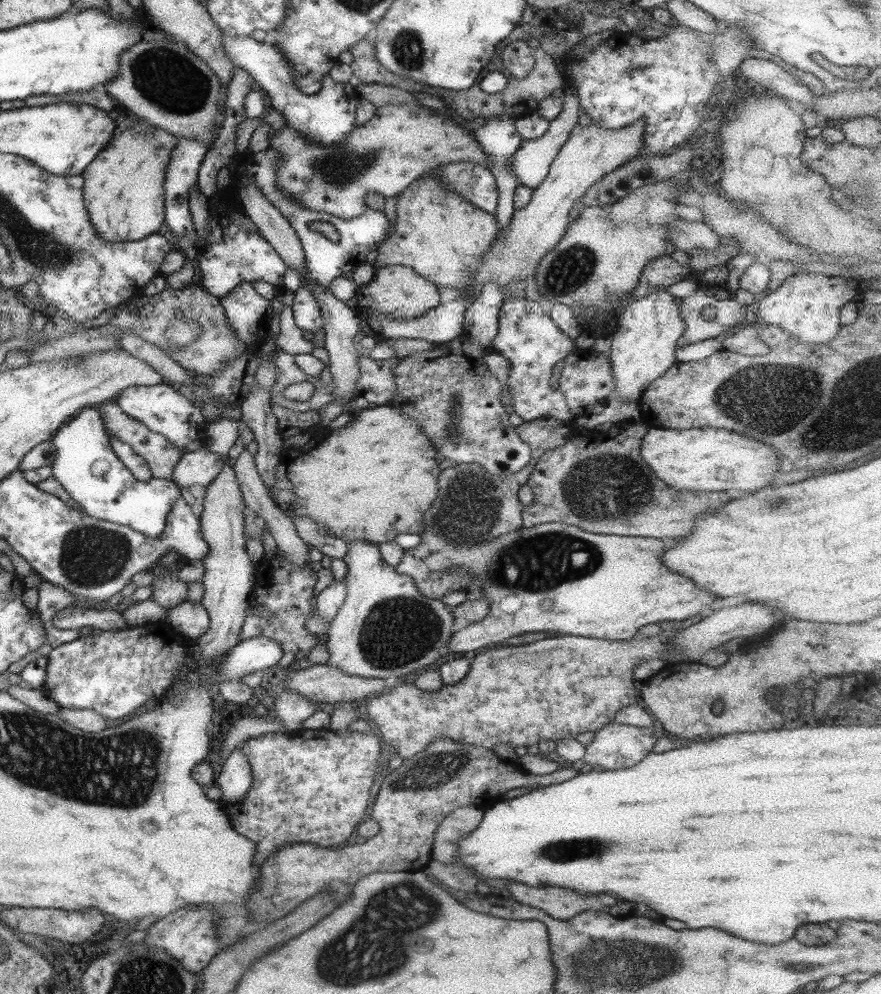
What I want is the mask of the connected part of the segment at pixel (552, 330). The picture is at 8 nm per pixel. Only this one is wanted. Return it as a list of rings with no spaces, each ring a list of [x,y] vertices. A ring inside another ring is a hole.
[[[532,294],[524,298],[504,298],[498,312],[498,332],[493,337],[490,345],[493,353],[503,356],[510,365],[510,372],[506,381],[506,388],[512,397],[514,413],[522,418],[523,422],[529,422],[543,417],[552,417],[558,421],[559,425],[570,424],[575,417],[569,413],[564,397],[560,394],[559,388],[552,389],[549,385],[551,370],[559,360],[565,359],[567,355],[573,353],[574,342],[569,337],[562,334],[557,325],[549,318],[546,306]]]

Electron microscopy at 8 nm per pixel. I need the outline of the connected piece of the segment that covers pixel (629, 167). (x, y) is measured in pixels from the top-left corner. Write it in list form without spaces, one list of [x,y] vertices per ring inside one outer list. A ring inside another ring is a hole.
[[[694,147],[685,150],[677,150],[675,153],[663,156],[645,155],[635,156],[611,172],[603,175],[595,181],[587,191],[577,199],[577,204],[583,204],[584,207],[602,206],[611,204],[618,198],[627,195],[629,192],[645,184],[655,184],[663,182],[672,177],[678,177],[684,174],[691,167],[691,159],[694,156]]]

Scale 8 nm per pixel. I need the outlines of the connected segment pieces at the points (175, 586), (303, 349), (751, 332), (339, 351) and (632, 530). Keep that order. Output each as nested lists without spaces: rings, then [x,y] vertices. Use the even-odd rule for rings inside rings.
[[[159,562],[149,564],[145,571],[153,576],[149,597],[159,606],[169,609],[185,601],[186,584],[176,577],[177,568],[165,568]]]
[[[283,306],[280,311],[279,335],[275,338],[276,348],[289,355],[310,354],[315,345],[294,323],[292,306]]]
[[[744,324],[734,330],[731,337],[722,341],[722,350],[751,357],[769,353],[767,346],[762,344],[757,325]]]
[[[307,283],[307,288],[313,290],[313,298],[319,304],[321,310],[321,318],[323,318],[324,331],[324,349],[329,356],[329,373],[333,380],[334,403],[341,405],[353,401],[353,395],[350,394],[355,379],[358,378],[357,362],[358,358],[363,354],[358,354],[355,350],[357,345],[353,340],[360,332],[360,314],[355,310],[347,307],[344,302],[337,300],[329,290],[323,285],[315,285]]]
[[[642,419],[622,421],[609,427],[606,431],[586,430],[574,432],[563,446],[551,448],[541,454],[526,484],[533,493],[533,502],[527,506],[523,516],[523,528],[543,523],[563,523],[576,526],[591,534],[617,535],[645,538],[677,538],[687,536],[693,530],[695,518],[699,514],[709,514],[719,510],[729,496],[721,492],[675,492],[667,488],[661,480],[646,466],[639,456],[642,438],[649,426]]]

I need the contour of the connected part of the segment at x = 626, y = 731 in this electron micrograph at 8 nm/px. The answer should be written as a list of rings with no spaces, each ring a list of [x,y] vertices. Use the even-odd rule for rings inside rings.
[[[611,721],[594,733],[593,740],[584,747],[582,760],[603,770],[631,768],[651,752],[655,740],[656,737],[650,727],[637,727]]]

